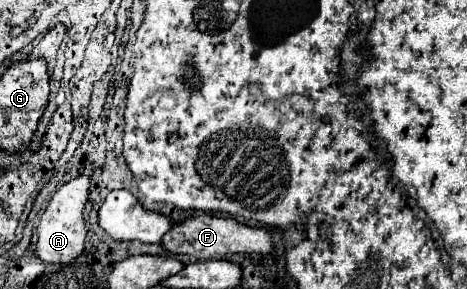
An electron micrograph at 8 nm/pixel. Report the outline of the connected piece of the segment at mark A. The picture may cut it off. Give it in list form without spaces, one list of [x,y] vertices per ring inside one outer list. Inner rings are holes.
[[[80,175],[56,191],[56,195],[48,203],[38,223],[38,243],[36,243],[38,259],[51,264],[66,265],[73,263],[74,259],[84,251],[86,229],[84,229],[82,209],[88,199],[88,187],[90,187],[90,179],[86,175]]]

